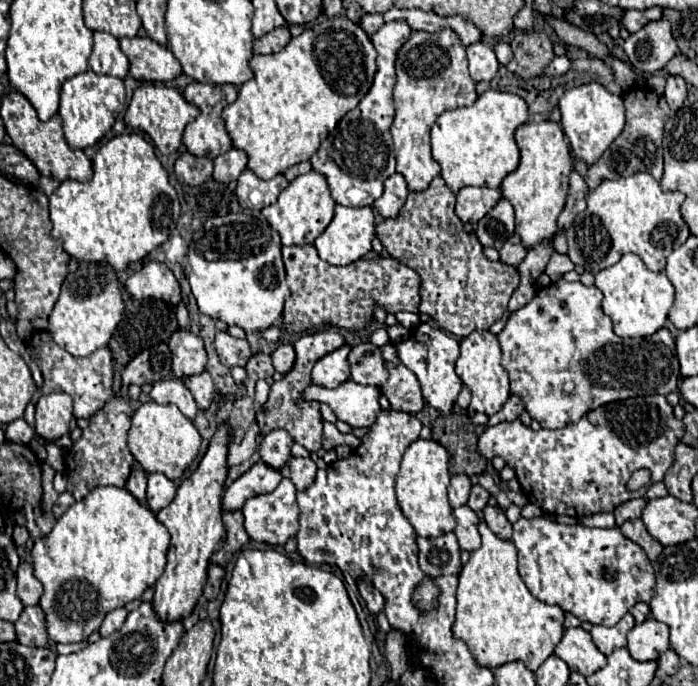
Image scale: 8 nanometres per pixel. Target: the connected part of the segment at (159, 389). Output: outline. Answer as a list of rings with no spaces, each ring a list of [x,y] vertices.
[[[168,378],[168,380],[154,382],[150,398],[158,404],[176,404],[180,408],[180,412],[190,420],[200,412],[196,402],[194,402],[194,396],[184,386],[184,382],[178,380],[178,378]]]

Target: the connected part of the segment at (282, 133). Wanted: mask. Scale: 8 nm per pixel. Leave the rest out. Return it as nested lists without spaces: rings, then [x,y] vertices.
[[[346,16],[322,18],[320,22],[306,26],[304,32],[292,38],[284,50],[268,56],[252,56],[250,68],[254,78],[240,86],[236,102],[226,106],[222,116],[234,148],[240,148],[248,154],[248,168],[264,180],[270,180],[276,174],[286,172],[290,166],[308,160],[318,150],[328,132],[336,128],[342,116],[358,106],[358,102],[368,94],[378,70],[374,44],[362,26]]]

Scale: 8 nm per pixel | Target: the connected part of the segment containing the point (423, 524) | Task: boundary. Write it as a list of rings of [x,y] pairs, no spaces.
[[[422,438],[416,440],[404,452],[400,472],[396,476],[396,496],[404,516],[414,526],[418,536],[440,536],[454,530],[452,506],[448,504],[446,496],[448,484],[450,484],[450,472],[448,472],[446,448],[434,440],[422,440]]]

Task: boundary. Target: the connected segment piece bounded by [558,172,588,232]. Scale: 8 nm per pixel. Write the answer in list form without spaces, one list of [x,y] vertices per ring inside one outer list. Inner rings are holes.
[[[572,172],[568,200],[566,200],[562,214],[558,216],[558,232],[566,230],[572,224],[574,216],[586,208],[586,198],[588,198],[588,186],[586,186],[584,178],[580,178],[576,172]]]

